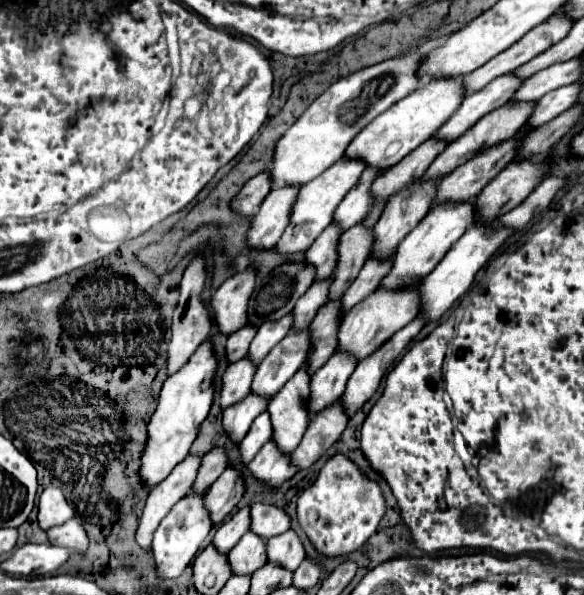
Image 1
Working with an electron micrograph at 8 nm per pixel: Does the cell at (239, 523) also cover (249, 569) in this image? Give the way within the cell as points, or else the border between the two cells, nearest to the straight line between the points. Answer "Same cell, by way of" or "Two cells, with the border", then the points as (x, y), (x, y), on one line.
Two cells, with the border (227, 555), (239, 543), (241, 537), (250, 530)

